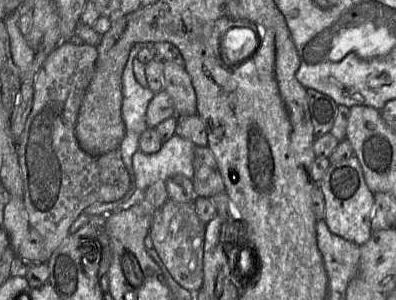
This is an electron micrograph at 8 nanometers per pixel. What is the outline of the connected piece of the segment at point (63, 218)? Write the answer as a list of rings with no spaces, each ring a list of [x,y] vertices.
[[[66,40],[61,41],[61,43],[58,44],[58,46],[48,55],[47,59],[43,63],[41,69],[38,71],[35,77],[32,109],[27,118],[24,131],[17,142],[18,160],[23,181],[23,199],[27,212],[28,222],[31,229],[36,230],[43,238],[46,249],[48,251],[48,258],[50,254],[69,236],[71,225],[78,218],[78,216],[84,212],[85,208],[94,204],[115,202],[121,199],[128,192],[130,187],[129,174],[123,163],[120,153],[120,147],[101,156],[91,156],[81,148],[75,134],[78,113],[83,101],[84,94],[93,78],[97,57],[98,48],[81,41]]]

